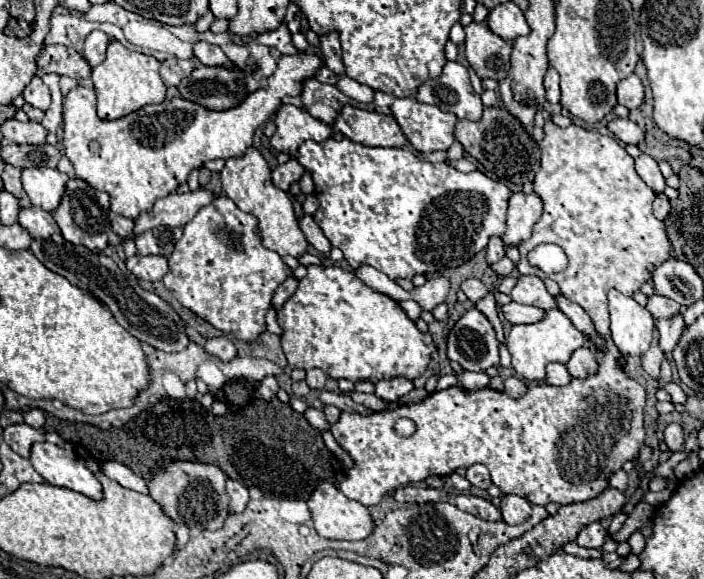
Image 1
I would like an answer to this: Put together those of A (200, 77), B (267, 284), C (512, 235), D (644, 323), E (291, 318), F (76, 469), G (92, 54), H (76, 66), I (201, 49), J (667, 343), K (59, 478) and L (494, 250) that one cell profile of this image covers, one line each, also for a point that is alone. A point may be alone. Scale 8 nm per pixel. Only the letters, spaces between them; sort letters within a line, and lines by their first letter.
A
B
C
D
E
F K
G
H
I
J
L

